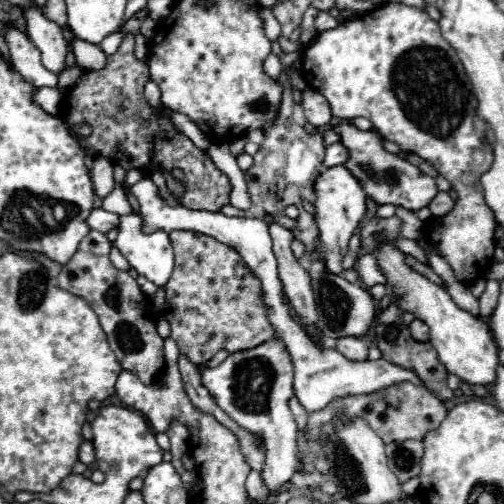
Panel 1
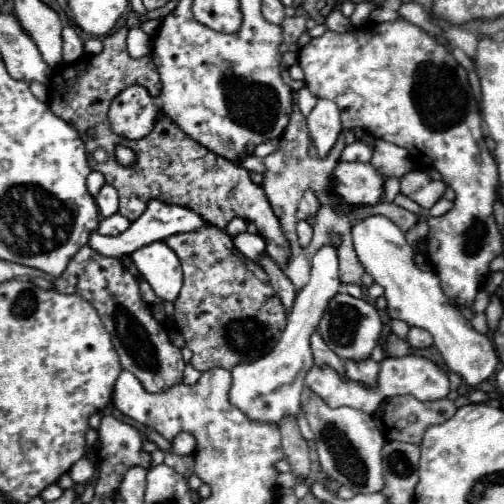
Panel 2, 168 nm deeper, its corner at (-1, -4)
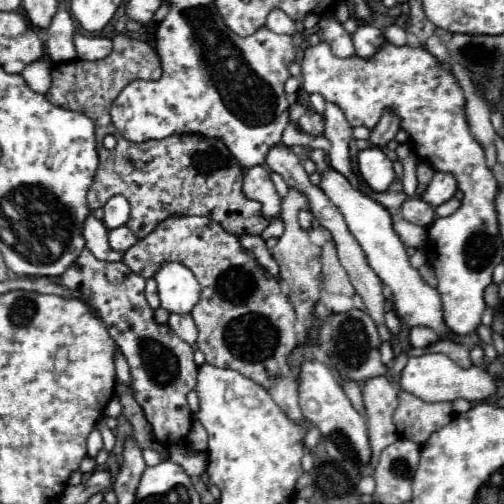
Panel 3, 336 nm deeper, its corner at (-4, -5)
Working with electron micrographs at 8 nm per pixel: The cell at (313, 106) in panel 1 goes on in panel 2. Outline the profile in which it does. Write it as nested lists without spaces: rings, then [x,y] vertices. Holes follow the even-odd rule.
[[[319,98],[313,112],[307,116],[307,126],[309,126],[311,140],[317,148],[317,156],[325,158],[329,154],[329,150],[335,146],[335,142],[343,130],[341,118],[339,118],[339,108],[335,106],[335,102]]]

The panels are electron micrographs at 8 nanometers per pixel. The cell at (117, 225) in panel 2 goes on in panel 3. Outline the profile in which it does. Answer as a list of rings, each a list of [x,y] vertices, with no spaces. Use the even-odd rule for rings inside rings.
[[[120,225],[116,229],[110,229],[108,235],[110,235],[110,247],[114,251],[126,251],[128,247],[132,247],[138,241],[136,235],[132,233],[132,229],[128,229],[126,225]]]

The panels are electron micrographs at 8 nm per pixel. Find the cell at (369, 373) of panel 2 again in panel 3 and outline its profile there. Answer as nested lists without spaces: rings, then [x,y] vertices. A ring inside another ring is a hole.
[[[380,375],[362,381],[360,389],[366,407],[370,445],[374,447],[370,465],[374,467],[374,463],[378,461],[378,451],[398,439],[392,423],[392,413],[398,407],[398,385],[394,387],[384,375]]]

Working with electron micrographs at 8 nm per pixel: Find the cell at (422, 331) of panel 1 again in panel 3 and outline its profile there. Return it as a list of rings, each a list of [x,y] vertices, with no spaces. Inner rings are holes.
[[[412,327],[410,329],[410,345],[412,347],[428,347],[436,343],[440,337],[428,327]]]

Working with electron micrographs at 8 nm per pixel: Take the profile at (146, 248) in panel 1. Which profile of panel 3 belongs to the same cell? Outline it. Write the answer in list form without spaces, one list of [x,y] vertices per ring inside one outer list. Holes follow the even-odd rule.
[[[164,261],[154,275],[160,303],[170,313],[190,313],[200,299],[200,285],[192,271],[176,261]]]

